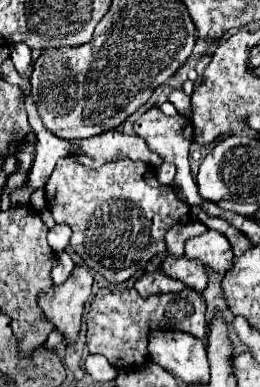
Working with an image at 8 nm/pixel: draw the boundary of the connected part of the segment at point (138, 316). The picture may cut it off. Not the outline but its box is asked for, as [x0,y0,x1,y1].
[87,287,205,369]

